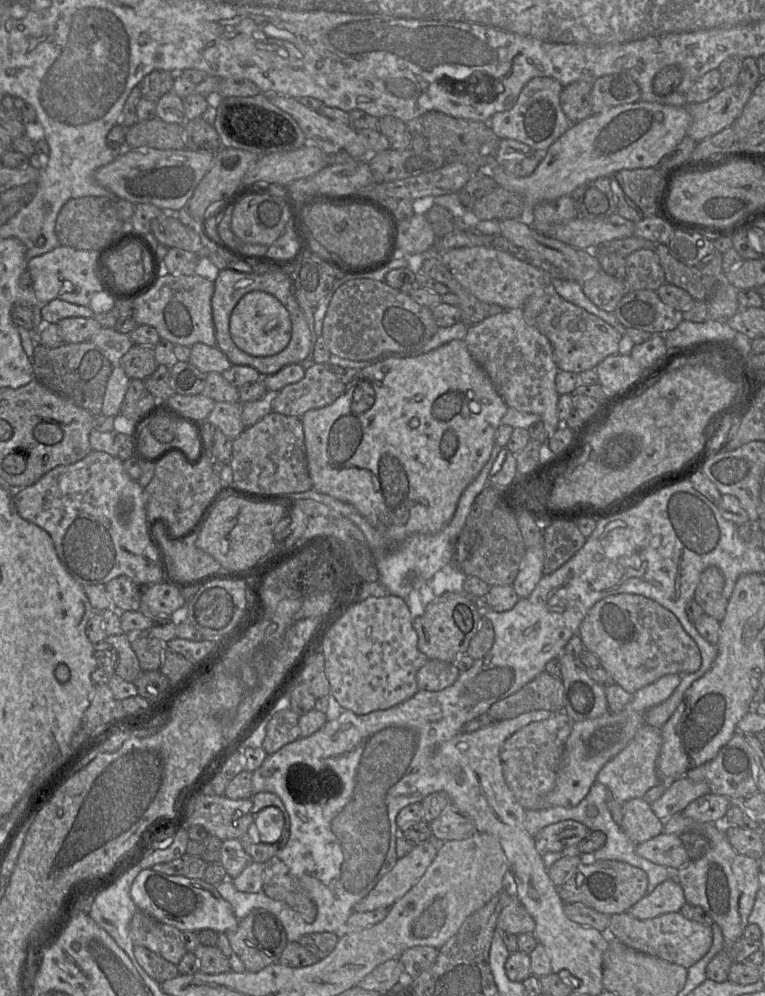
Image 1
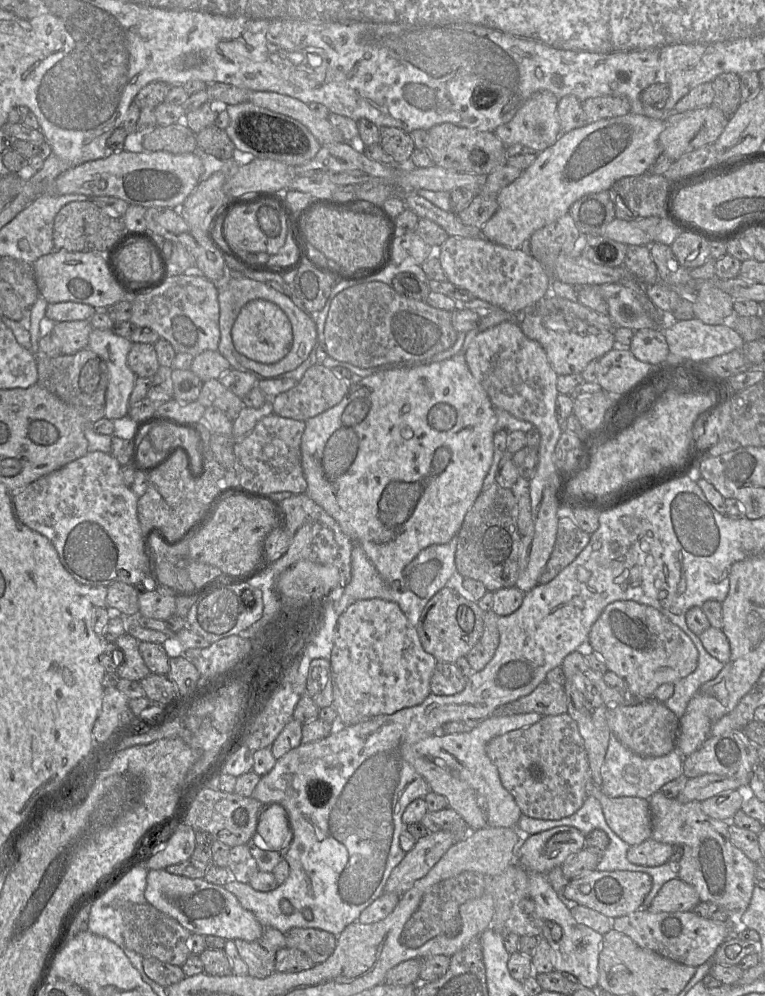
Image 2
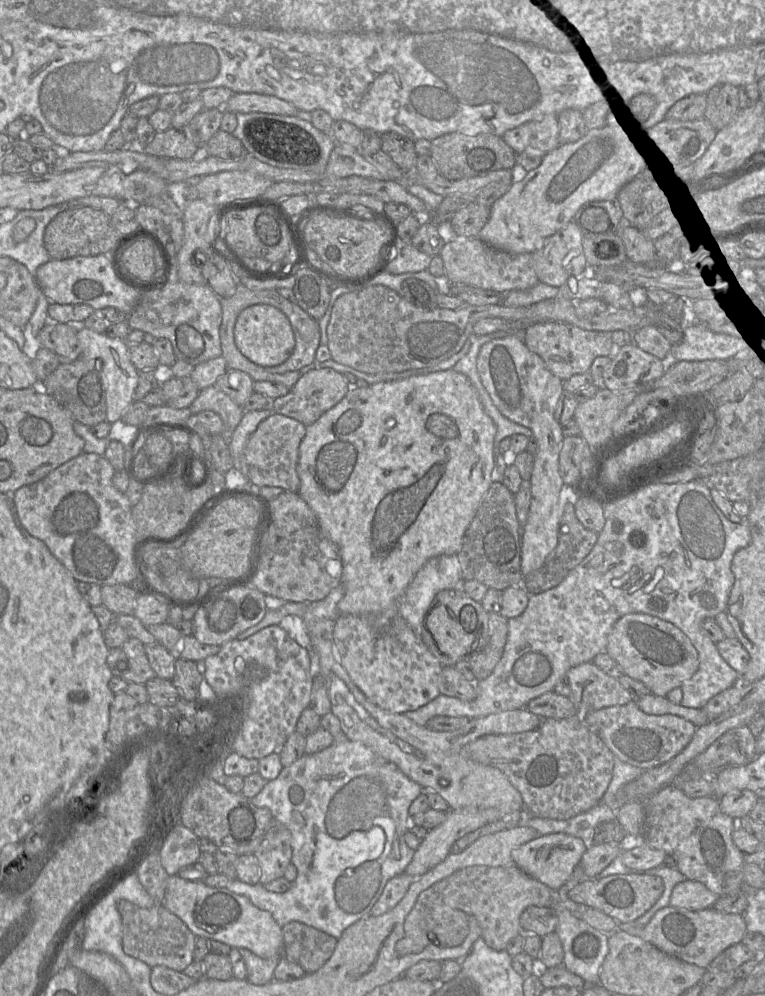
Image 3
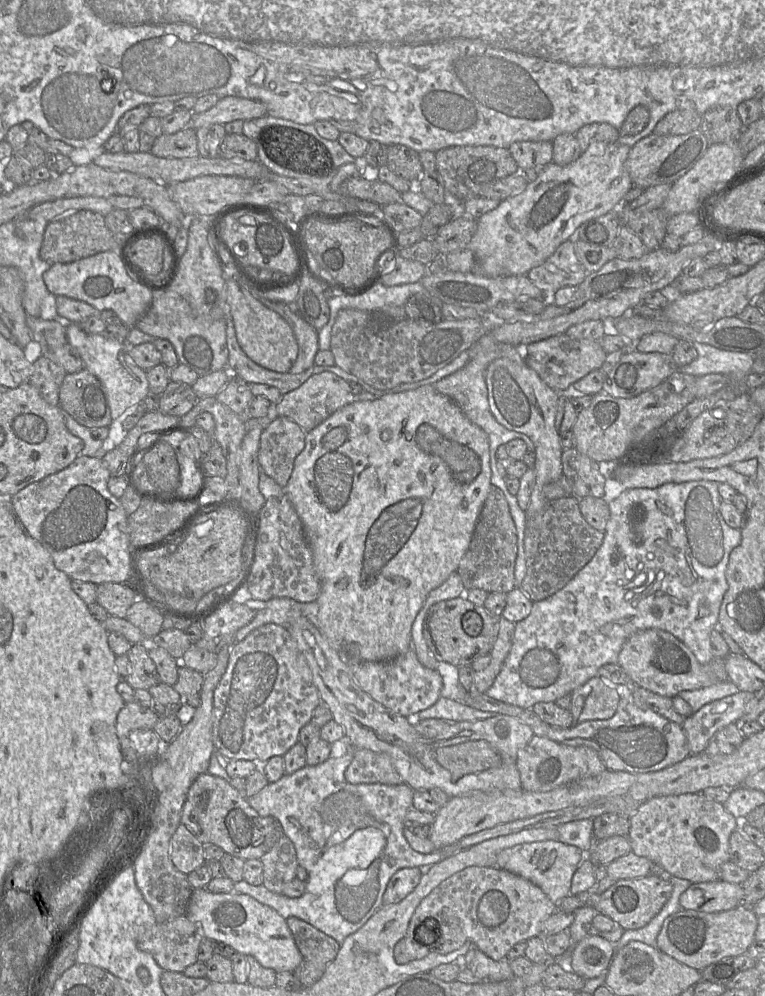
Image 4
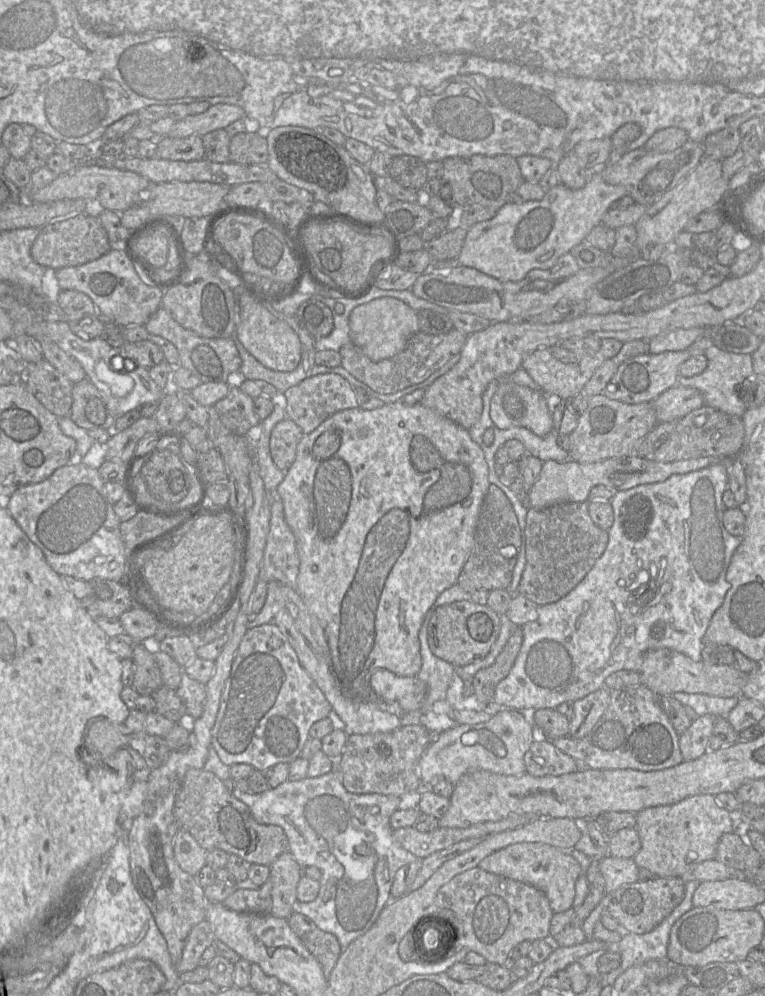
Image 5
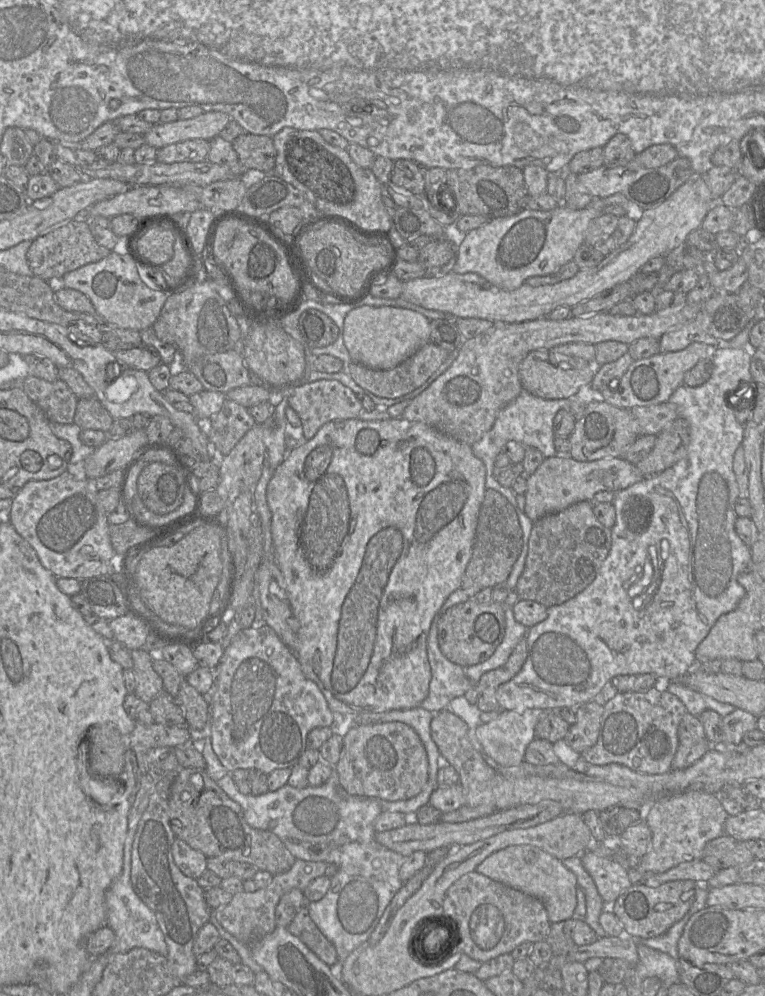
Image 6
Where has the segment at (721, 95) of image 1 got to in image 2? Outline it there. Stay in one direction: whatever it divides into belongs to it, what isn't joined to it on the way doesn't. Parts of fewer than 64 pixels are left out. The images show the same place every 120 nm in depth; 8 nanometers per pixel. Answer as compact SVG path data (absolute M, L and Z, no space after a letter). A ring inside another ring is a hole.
M712 105L671 113L659 135L662 153L677 160L687 152L713 144L722 134L729 117Z

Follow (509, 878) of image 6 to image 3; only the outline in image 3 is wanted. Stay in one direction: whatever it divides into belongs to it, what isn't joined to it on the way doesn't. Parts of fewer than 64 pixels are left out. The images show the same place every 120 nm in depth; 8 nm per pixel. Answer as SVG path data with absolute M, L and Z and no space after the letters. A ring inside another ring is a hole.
M551 833L539 835L518 846L511 856L514 865L556 892L570 880L586 850L586 844L579 837L566 833Z

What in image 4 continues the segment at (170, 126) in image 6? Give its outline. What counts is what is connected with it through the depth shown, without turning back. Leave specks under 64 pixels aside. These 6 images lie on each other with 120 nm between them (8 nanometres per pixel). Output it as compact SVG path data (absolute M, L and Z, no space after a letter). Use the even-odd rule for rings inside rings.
M236 96L220 97L210 109L193 114L190 127L198 129L210 124L225 124L234 120L250 120L267 115L264 103Z

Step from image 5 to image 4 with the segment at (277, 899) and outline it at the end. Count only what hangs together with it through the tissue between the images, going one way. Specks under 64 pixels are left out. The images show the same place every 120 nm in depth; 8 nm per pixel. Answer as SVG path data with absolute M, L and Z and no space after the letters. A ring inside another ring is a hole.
M282 835L260 860L263 864L263 885L271 892L282 894L284 886L296 878L299 866L293 842Z

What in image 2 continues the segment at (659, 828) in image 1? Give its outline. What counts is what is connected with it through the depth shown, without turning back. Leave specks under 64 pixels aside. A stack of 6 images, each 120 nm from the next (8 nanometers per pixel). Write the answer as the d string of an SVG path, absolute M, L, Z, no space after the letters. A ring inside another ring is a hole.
M591 777L590 794L599 799L607 824L630 846L652 836L652 819L647 799L639 797L608 797L594 785Z

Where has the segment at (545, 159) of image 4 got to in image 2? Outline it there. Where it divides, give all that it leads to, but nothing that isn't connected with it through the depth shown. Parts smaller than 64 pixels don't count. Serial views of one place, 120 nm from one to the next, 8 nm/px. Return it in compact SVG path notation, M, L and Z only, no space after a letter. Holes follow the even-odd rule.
M538 91L530 96L508 123L498 126L494 133L507 147L522 144L539 153L551 146L562 134L557 115L558 101L550 91Z

